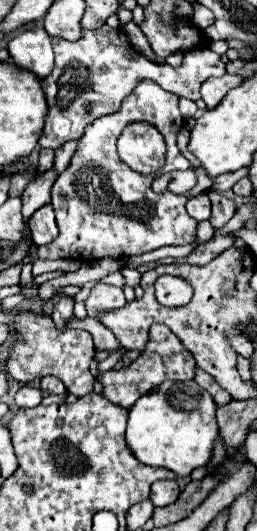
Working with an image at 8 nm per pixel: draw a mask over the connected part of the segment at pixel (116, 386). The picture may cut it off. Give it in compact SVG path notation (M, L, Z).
M153 324L149 330L149 344L145 352L127 368L103 372L99 378L103 382L103 394L121 408L131 408L137 398L159 386L163 380L193 380L195 374L195 360L193 356L181 346L179 338L161 324Z

